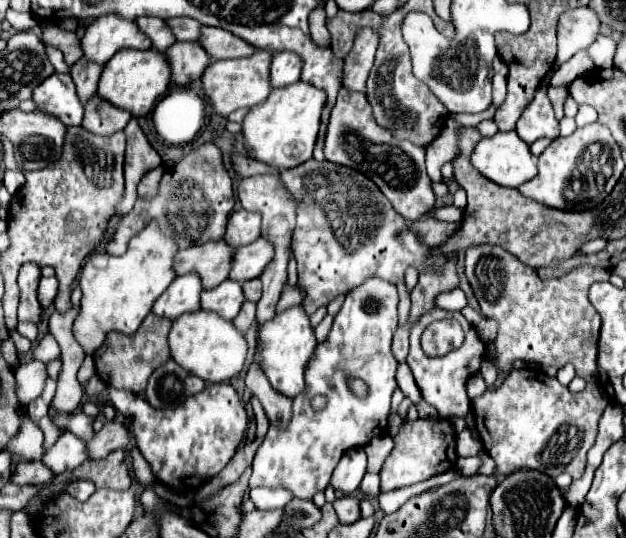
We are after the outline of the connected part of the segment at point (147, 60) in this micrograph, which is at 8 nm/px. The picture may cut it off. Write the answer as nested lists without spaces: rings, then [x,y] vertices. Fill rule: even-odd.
[[[123,49],[117,51],[103,67],[101,79],[99,79],[99,89],[97,95],[117,107],[129,111],[133,117],[143,117],[147,115],[155,103],[167,93],[169,83],[171,83],[171,71],[167,59],[153,49],[147,51],[135,51],[135,49]]]

